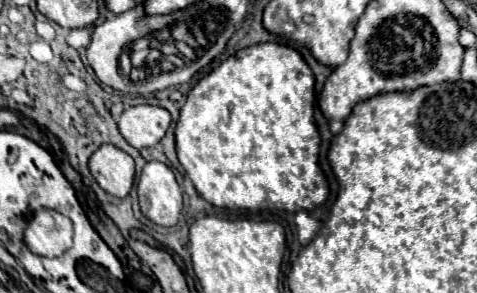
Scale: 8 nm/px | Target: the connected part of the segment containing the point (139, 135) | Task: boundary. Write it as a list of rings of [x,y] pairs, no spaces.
[[[131,106],[119,118],[119,132],[133,148],[151,148],[167,132],[171,114],[159,106]]]

